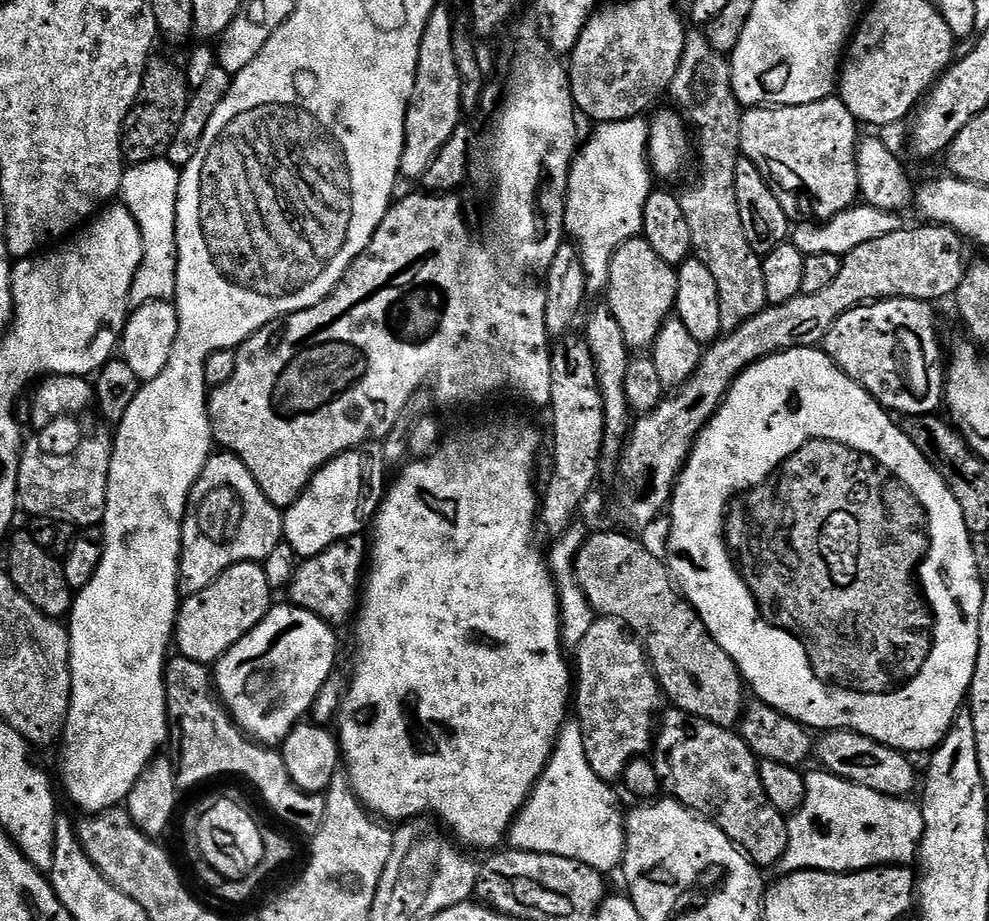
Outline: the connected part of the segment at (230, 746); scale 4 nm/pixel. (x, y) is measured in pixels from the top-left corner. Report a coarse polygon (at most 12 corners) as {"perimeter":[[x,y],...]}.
{"perimeter":[[205,665],[164,666],[176,787],[245,776],[308,838],[324,796],[241,732]]}

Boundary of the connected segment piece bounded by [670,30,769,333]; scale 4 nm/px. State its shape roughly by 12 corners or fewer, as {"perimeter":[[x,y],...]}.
{"perimeter":[[687,33],[673,96],[700,131],[680,196],[721,333],[769,305],[734,190],[742,105],[732,65]]}

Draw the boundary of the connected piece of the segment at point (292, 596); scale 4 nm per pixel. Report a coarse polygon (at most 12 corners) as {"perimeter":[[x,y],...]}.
{"perimeter":[[347,536],[297,563],[292,607],[339,626],[358,611],[370,556]]}

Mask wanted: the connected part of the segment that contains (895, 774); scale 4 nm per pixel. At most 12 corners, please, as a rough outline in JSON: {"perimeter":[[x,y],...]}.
{"perimeter":[[828,730],[814,744],[838,778],[911,797],[918,772],[897,748]]}

